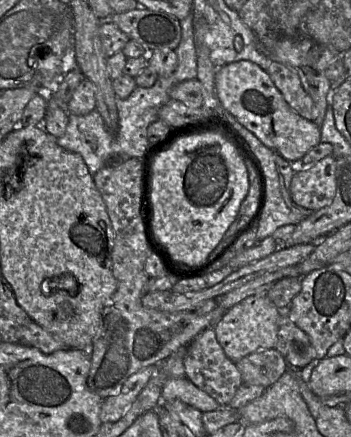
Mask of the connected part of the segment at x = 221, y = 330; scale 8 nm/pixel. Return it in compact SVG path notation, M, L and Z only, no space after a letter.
M265 294L253 295L227 309L214 331L226 356L237 363L254 352L275 348L280 318L281 310Z

